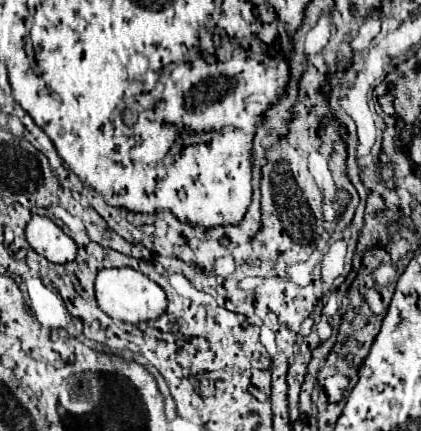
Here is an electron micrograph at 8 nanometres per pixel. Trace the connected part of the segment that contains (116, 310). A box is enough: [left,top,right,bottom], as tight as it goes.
[95,268,167,324]

